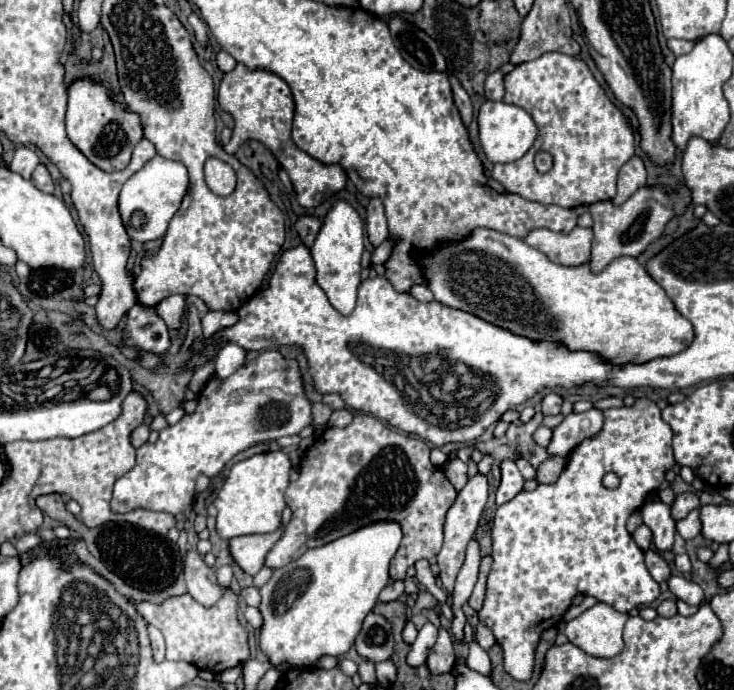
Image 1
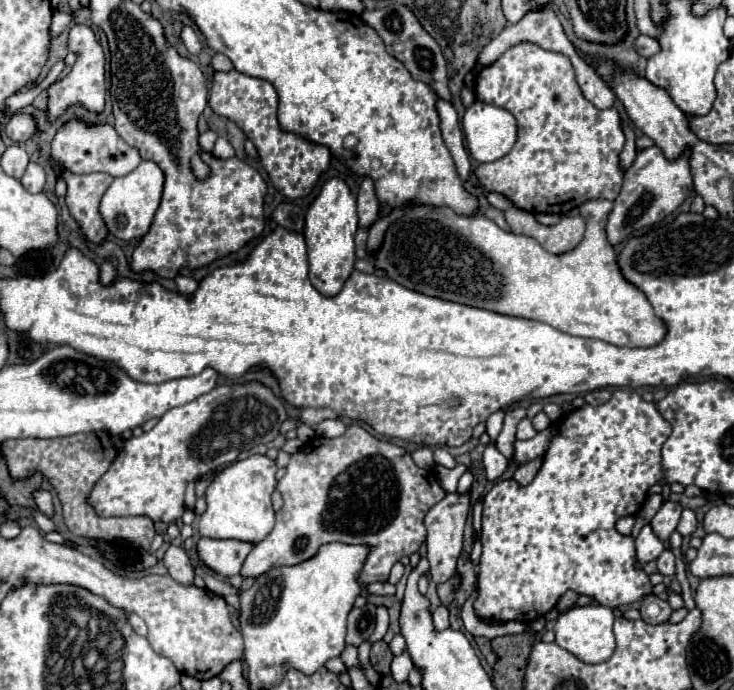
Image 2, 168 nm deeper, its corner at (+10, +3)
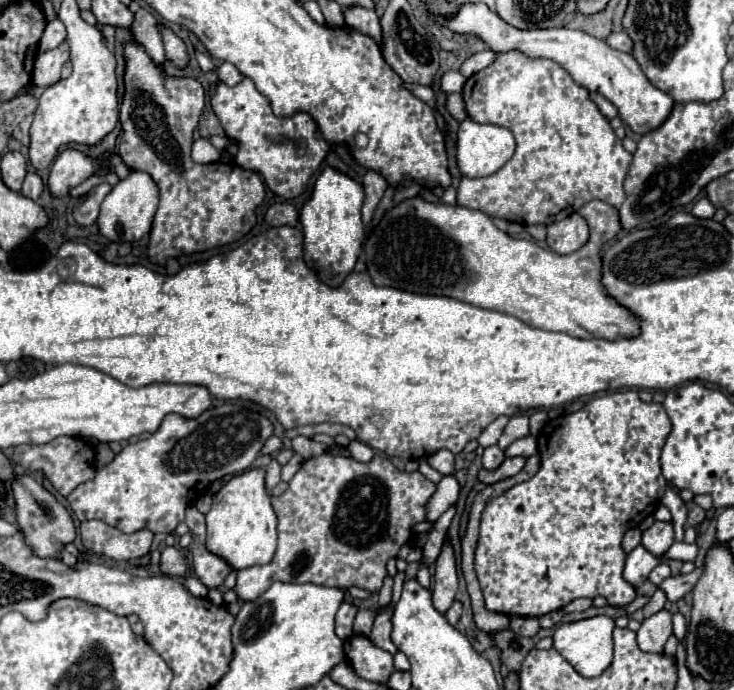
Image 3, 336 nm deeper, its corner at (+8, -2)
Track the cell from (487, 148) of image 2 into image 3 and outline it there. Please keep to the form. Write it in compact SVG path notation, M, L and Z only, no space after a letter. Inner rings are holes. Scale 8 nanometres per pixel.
M464 119L460 123L458 137L456 137L458 169L464 177L470 177L470 179L492 175L514 155L514 145L516 143L514 143L514 135L510 129L498 127L498 125L480 125L470 119Z

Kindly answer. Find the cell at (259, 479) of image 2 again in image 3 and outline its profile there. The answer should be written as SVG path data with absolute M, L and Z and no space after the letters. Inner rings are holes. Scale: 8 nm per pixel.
M248 469L234 475L214 497L214 505L206 515L210 553L222 557L236 571L270 563L276 551L276 515L270 507L270 495L264 489L264 469Z

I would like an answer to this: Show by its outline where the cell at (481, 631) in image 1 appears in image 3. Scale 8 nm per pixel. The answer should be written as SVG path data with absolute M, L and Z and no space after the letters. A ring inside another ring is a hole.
M492 445L492 447L486 447L484 449L484 455L482 455L482 465L486 467L486 469L496 469L496 467L500 467L502 465L502 461L504 461L504 453L502 453L502 449L498 447L498 445Z

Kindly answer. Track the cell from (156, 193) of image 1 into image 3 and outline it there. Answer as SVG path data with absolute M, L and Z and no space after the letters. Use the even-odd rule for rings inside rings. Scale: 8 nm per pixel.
M132 171L126 179L122 179L102 201L100 215L98 215L98 229L104 237L110 241L138 241L144 235L148 235L154 211L158 209L158 187L154 187L154 181L150 175L142 171Z

